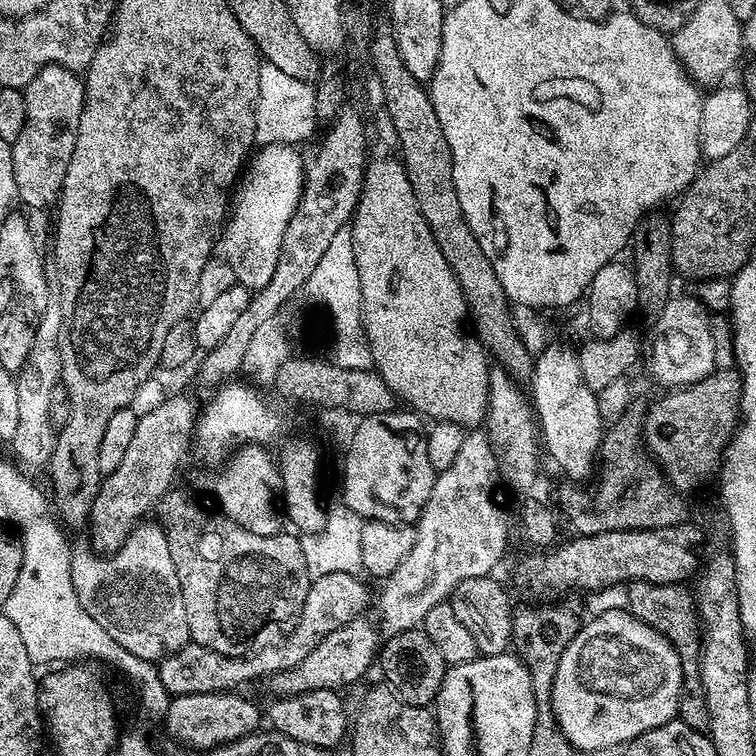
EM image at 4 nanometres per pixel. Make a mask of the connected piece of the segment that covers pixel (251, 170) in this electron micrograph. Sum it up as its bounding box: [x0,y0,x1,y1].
[222,144,306,290]

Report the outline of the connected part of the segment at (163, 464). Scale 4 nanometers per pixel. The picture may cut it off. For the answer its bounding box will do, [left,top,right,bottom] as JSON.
[88,395,198,555]

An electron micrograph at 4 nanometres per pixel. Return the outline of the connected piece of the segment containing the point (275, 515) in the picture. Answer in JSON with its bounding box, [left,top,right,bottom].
[204,444,282,534]

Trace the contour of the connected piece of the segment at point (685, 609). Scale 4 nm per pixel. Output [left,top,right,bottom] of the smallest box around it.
[627,580,710,733]

